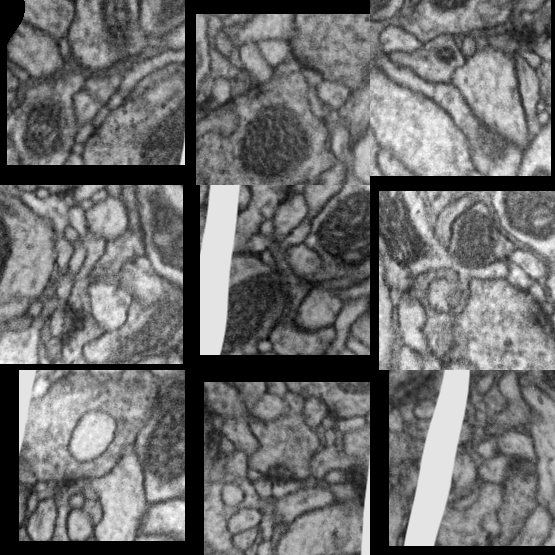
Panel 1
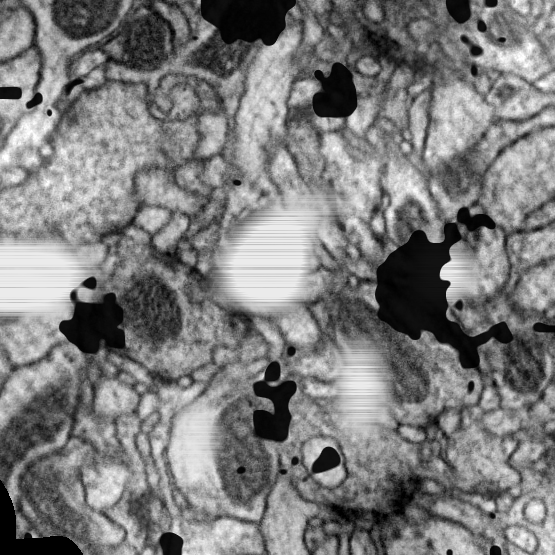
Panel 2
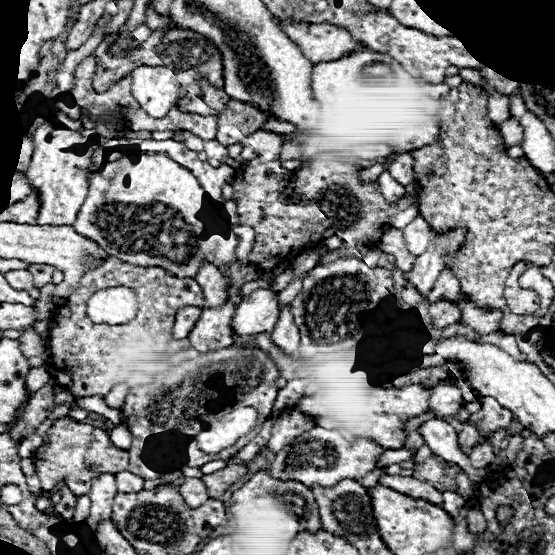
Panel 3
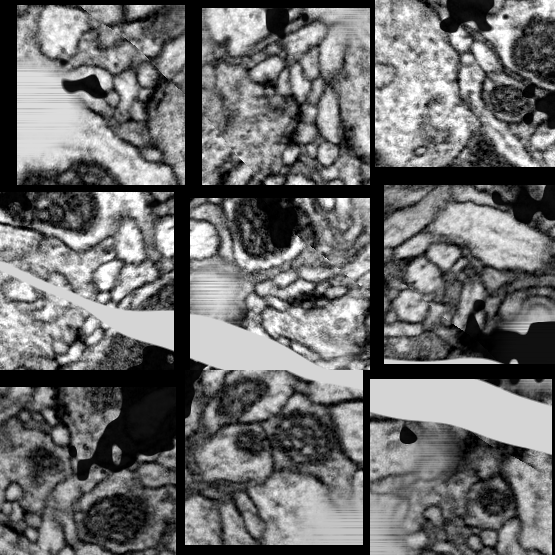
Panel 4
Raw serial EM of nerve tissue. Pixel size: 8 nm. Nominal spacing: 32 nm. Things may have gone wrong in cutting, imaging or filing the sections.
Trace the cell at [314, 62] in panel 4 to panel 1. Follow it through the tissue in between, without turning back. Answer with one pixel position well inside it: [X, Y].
[334, 95]

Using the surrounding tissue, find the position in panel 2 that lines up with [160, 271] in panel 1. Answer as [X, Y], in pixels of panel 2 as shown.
[54, 450]

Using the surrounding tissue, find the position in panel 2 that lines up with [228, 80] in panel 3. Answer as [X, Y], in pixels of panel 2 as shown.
[55, 443]

